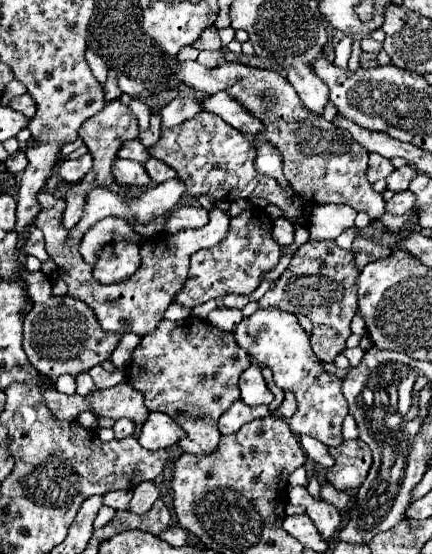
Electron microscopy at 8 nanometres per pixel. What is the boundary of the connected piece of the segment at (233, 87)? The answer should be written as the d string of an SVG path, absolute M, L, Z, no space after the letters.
M179 62L177 78L199 92L227 92L237 98L249 112L263 120L265 136L283 156L283 172L291 188L311 200L311 204L347 204L357 212L367 212L371 220L381 218L385 202L379 192L367 182L369 152L353 140L347 130L335 128L321 116L313 116L299 100L295 88L273 70L249 68L239 62L225 62L215 68L205 68L199 62Z

